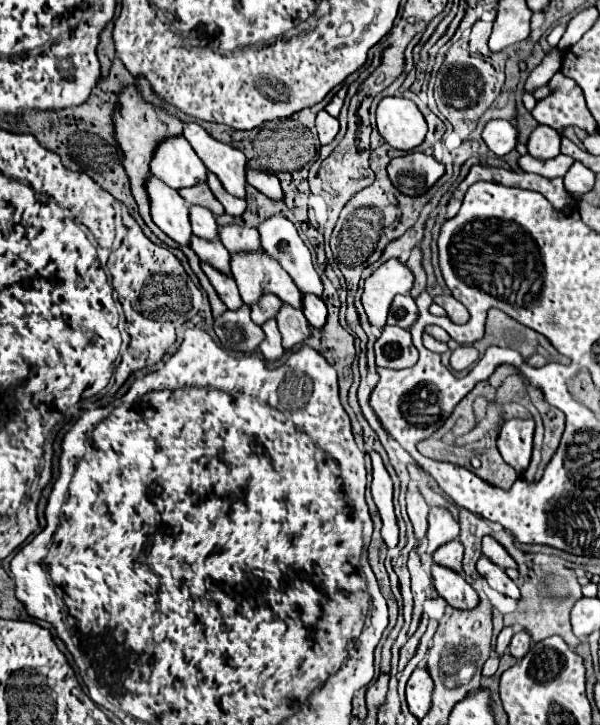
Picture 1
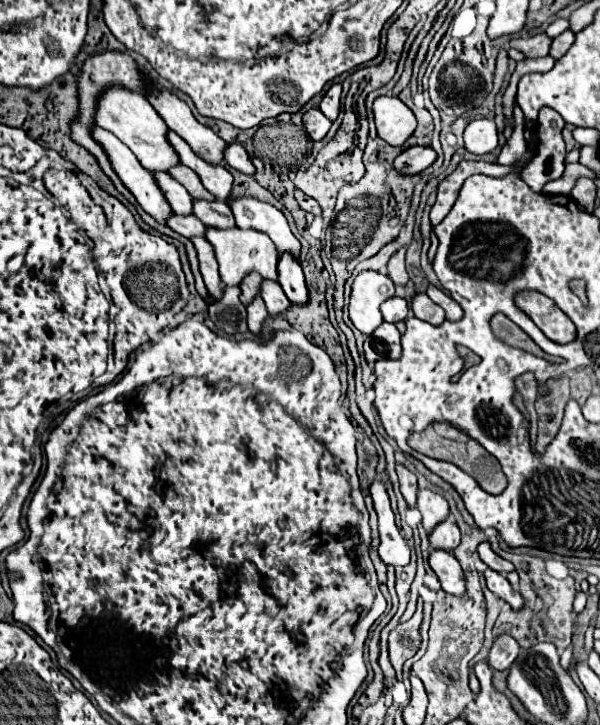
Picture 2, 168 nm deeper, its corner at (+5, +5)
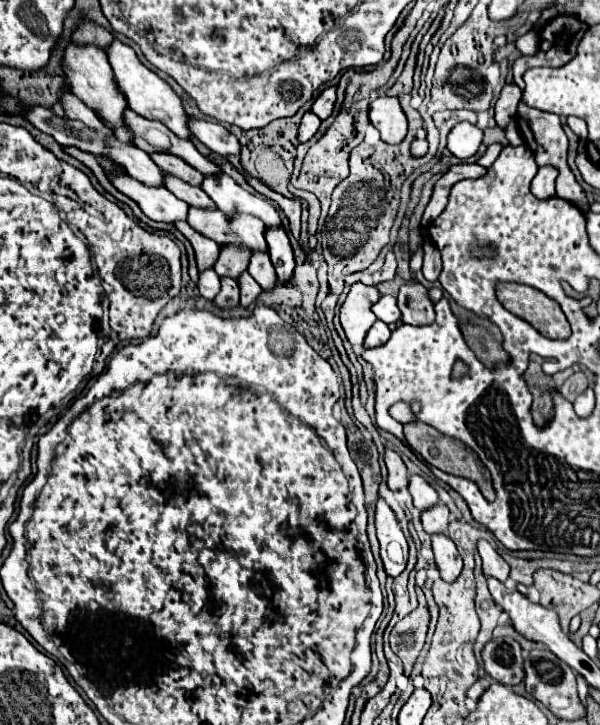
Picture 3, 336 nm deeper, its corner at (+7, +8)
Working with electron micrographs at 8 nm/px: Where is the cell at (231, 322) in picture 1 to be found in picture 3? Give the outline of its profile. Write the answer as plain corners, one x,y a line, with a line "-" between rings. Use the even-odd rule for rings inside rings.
222,278
222,288
218,292
218,296
214,298
216,306
220,308
234,308
240,304
240,290
238,290
238,282
232,278

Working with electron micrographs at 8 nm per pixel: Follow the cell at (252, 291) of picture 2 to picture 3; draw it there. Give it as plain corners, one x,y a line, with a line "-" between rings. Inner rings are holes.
232,244
232,246
222,246
218,260
214,262
214,270
218,276
230,276
238,280
240,272
248,268
250,260
250,250
242,244

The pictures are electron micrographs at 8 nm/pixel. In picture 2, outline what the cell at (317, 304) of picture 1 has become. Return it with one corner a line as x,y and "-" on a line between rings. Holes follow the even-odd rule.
282,255
278,261
278,275
278,283
282,285
286,297
296,305
308,305
308,287
300,263
290,259
290,255

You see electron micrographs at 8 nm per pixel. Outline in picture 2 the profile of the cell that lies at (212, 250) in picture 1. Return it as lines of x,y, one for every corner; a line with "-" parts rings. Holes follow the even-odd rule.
174,215
170,219
170,223
166,223
170,229
174,229
176,233
180,233
182,237
204,237
206,235
206,227
202,227
202,223
198,223
198,219
194,215
186,215
186,217
180,217
180,215

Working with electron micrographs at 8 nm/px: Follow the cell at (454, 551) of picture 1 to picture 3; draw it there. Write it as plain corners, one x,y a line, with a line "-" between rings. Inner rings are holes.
438,502
422,512
422,526
428,534
446,534
448,530
448,508
446,504

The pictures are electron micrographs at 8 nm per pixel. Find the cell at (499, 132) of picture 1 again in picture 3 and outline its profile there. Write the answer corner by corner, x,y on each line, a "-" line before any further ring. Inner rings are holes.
470,122
456,124
448,134
448,150
460,160
472,158
480,144
482,144
482,130

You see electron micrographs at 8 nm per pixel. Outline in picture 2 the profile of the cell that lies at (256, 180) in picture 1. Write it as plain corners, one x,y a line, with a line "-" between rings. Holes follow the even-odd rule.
238,143
228,145
224,159
226,159
226,163
228,163
232,169
236,169
236,171
240,171
240,173
244,173
244,175
254,177
256,167
252,165
250,157
246,157
246,149
244,149
242,145
238,145

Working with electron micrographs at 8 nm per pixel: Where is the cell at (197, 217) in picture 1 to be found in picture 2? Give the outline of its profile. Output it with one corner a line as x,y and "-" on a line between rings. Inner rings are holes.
154,173
154,177
158,179
158,185
162,187
172,211
176,215
192,215
192,201
194,199
188,195
188,191
180,183
174,183
174,179
170,179
170,175

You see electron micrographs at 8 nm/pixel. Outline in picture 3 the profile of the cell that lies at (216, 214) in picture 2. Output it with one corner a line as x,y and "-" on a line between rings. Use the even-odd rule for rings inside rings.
164,174
164,188
168,188
176,198
184,200
190,206
196,206
196,208
214,208
212,200
208,200
208,194
200,186
192,186
192,184
180,180
178,176

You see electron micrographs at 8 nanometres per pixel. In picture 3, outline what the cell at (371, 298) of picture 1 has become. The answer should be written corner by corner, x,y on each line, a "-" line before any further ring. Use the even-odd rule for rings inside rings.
362,282
354,284
340,306
340,324
346,332
348,342
356,348
362,346
364,336
368,328
376,322
376,316
372,316
370,306
380,298
378,290
374,286
366,286

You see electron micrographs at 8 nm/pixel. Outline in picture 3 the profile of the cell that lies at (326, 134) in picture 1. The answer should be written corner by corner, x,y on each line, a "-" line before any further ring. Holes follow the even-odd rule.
306,112
302,116
300,128
298,128
298,140
300,142
308,142
318,132
318,126
320,126
320,118
314,112

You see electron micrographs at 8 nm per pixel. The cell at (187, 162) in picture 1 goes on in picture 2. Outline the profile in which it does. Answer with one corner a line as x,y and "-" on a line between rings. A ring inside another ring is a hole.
110,87
98,101
96,125
114,133
126,147
130,147
130,151
138,157
142,167
146,167
148,171
168,173
172,167
180,165
180,157
172,147
172,143
168,141
168,131
170,131
168,125
154,111
154,107
150,107
148,99
138,93
126,91
124,87

